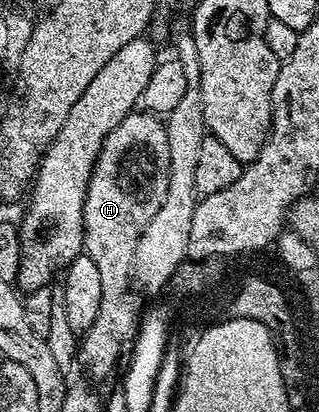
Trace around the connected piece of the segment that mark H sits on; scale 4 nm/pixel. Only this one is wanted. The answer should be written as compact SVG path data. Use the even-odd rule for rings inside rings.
M134 110L108 134L96 160L92 177L87 186L84 214L84 250L98 264L102 276L102 308L97 319L85 330L78 342L78 362L96 378L104 378L116 366L120 349L131 347L136 341L141 319L136 314L136 298L128 294L128 285L134 282L132 261L138 248L138 240L158 212L169 188L169 140L165 123L155 115Z

